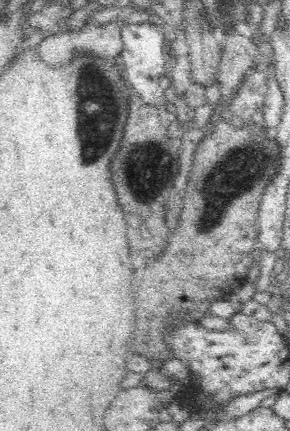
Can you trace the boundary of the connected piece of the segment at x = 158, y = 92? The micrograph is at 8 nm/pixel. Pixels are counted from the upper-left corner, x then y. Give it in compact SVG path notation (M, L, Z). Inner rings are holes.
M146 21L144 23L125 23L121 28L124 43L120 56L124 60L126 79L137 91L139 98L149 105L167 104L166 91L171 85L171 78L165 75L165 47L164 26Z

